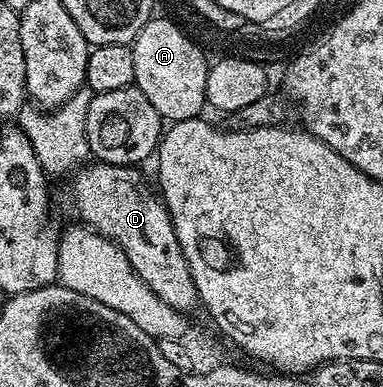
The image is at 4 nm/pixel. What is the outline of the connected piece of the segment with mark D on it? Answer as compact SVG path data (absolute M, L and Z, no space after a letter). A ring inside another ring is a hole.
M88 164L78 174L79 182L75 185L78 220L121 246L133 271L158 297L180 313L190 314L190 309L200 304L200 298L189 263L177 241L167 205L152 186L151 190L143 182L139 172L129 165Z

